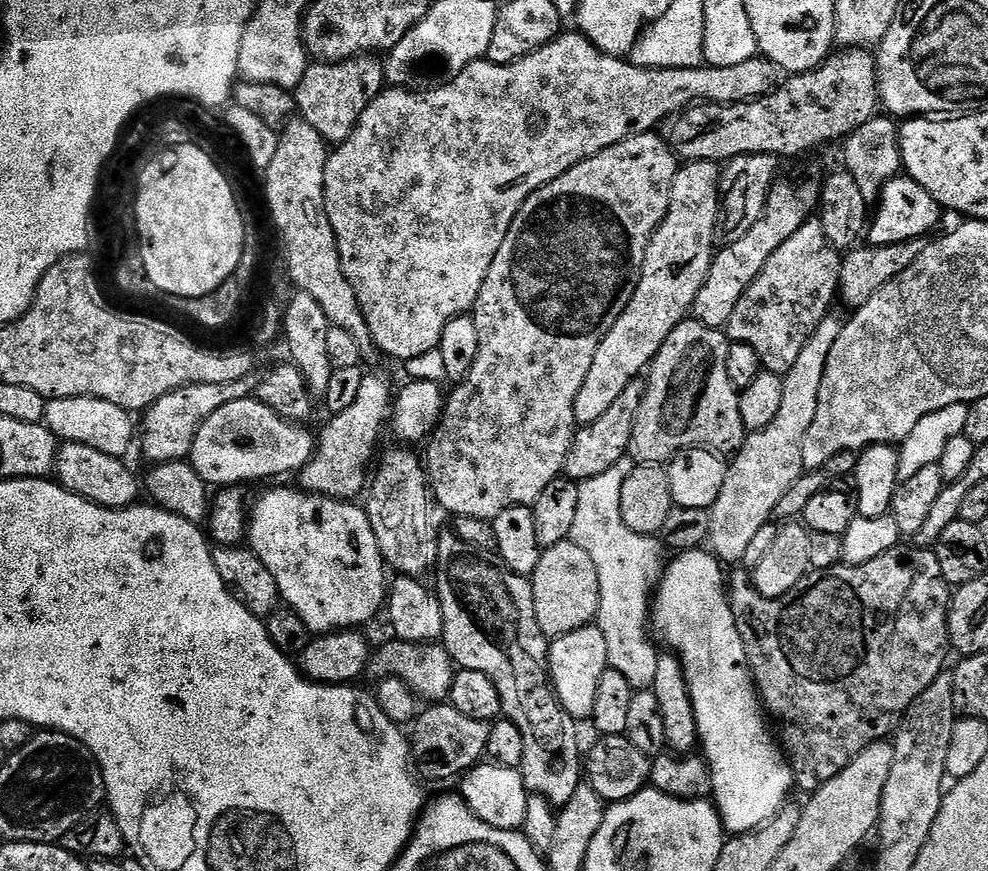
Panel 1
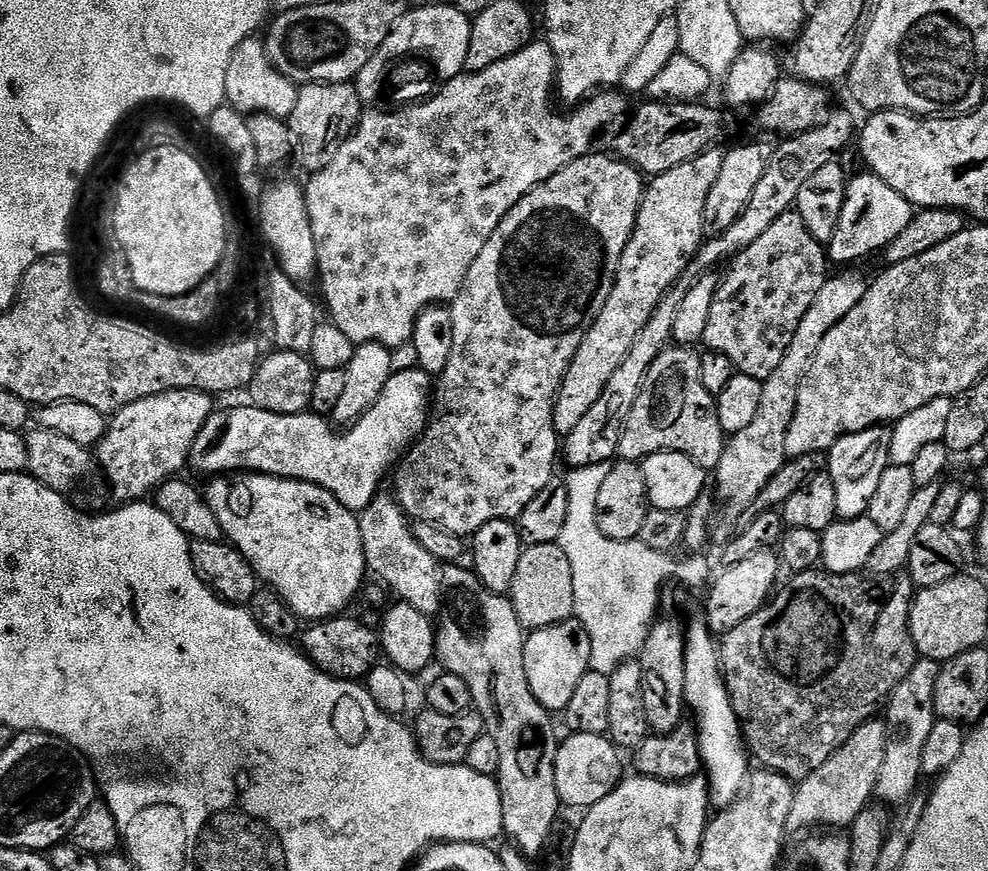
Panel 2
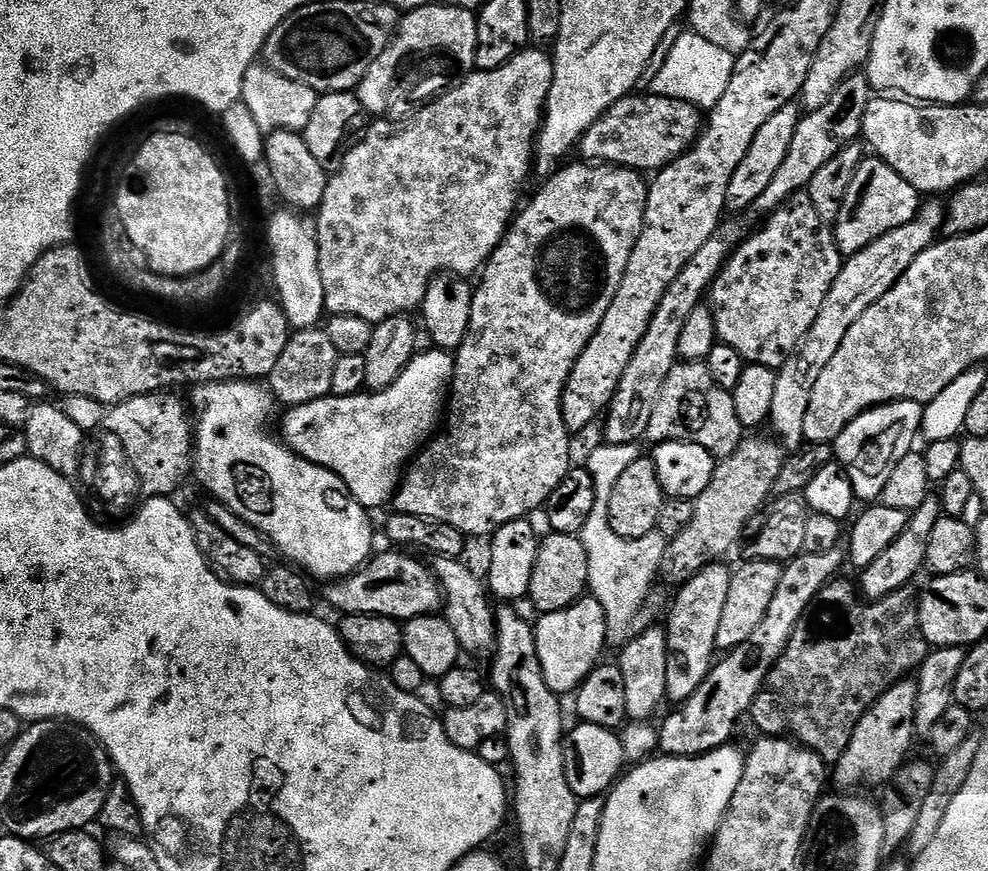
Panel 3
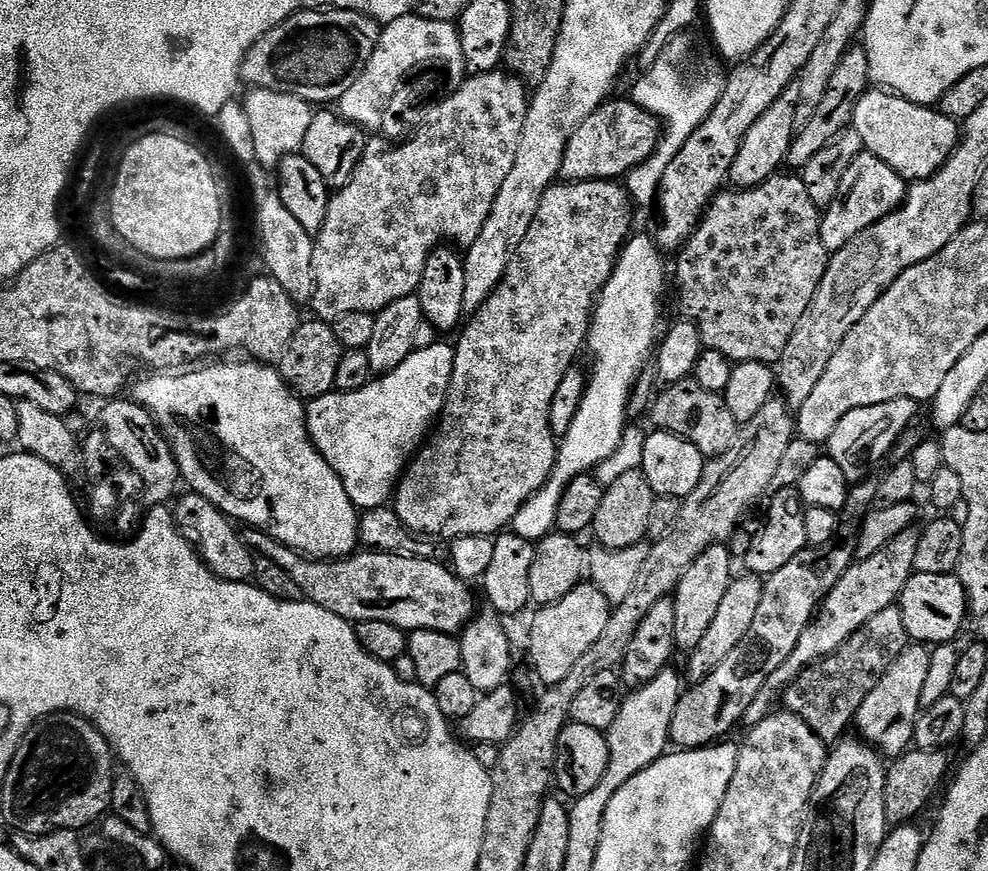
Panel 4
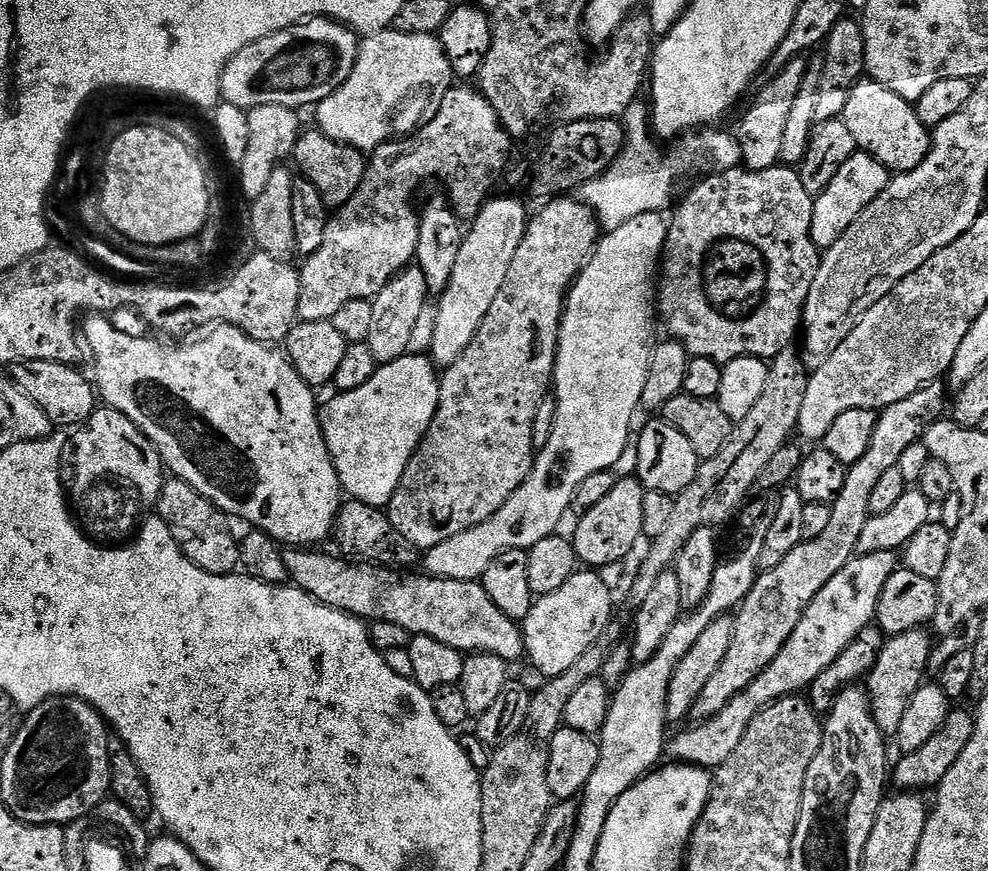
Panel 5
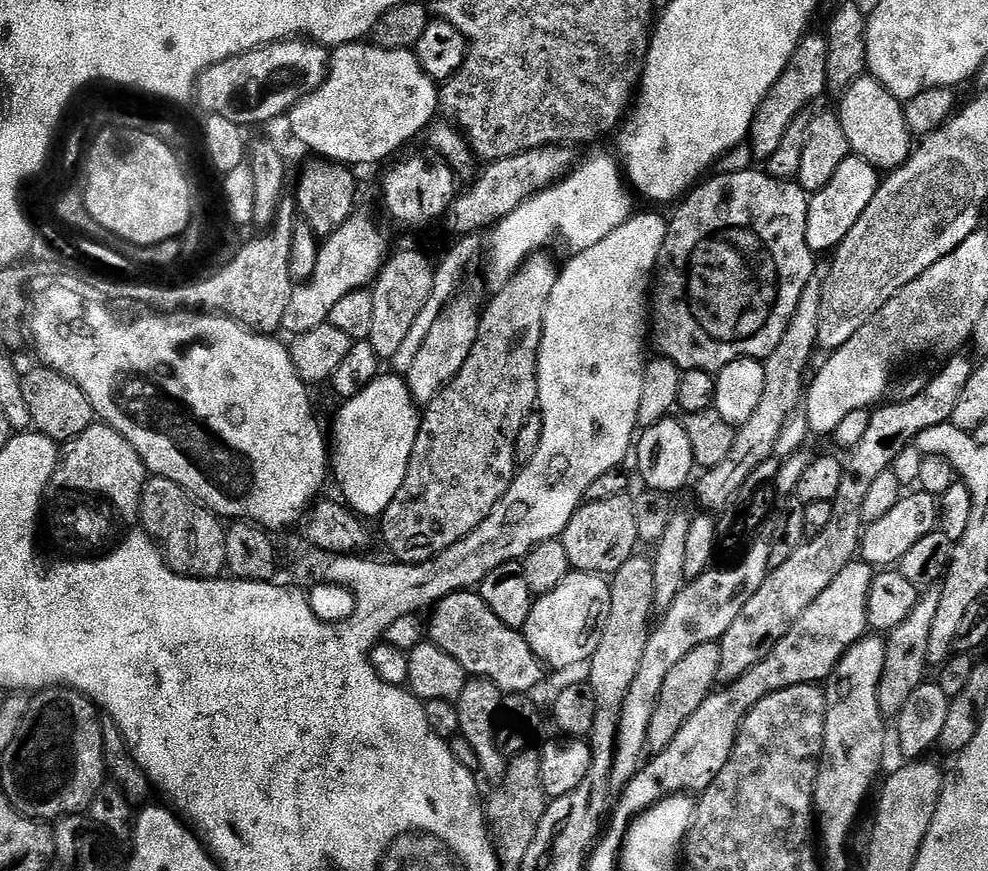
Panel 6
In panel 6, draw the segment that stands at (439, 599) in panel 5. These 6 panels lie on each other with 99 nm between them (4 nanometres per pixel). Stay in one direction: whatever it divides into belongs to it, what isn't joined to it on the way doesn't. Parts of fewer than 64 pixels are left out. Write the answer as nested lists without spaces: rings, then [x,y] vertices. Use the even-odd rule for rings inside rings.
[[[465,590],[454,592],[437,601],[431,609],[432,617],[426,620],[426,636],[431,643],[438,645],[446,654],[450,654],[461,664],[465,673],[472,678],[485,678],[494,682],[505,694],[528,694],[544,680],[545,665],[534,654],[528,645],[523,631],[506,626],[490,606],[480,597],[479,591]]]

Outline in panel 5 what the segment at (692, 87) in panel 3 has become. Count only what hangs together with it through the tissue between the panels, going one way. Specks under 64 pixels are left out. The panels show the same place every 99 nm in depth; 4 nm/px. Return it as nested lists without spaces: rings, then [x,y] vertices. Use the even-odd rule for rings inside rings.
[[[647,101],[632,103],[624,112],[622,123],[626,133],[624,149],[605,172],[578,192],[579,199],[595,212],[596,219],[605,229],[622,226],[622,222],[630,222],[630,218],[638,218],[638,214],[663,213],[664,208],[671,209],[672,195],[676,192],[676,176],[682,169],[691,170],[698,174],[697,177],[703,178],[741,167],[742,148],[737,135],[732,132],[703,128],[681,135],[673,143],[674,148],[664,156],[657,137],[650,131],[651,107]]]

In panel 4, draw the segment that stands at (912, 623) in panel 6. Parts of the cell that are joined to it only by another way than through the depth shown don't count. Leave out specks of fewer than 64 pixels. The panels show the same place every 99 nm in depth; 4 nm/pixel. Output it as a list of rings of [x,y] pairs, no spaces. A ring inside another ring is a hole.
[[[909,643],[889,665],[886,674],[882,674],[878,686],[874,686],[870,694],[866,694],[866,702],[858,706],[858,714],[854,721],[855,731],[860,731],[859,739],[879,752],[881,757],[900,757],[913,747],[914,726],[922,711],[919,695],[925,685],[931,656],[931,651],[925,645]]]

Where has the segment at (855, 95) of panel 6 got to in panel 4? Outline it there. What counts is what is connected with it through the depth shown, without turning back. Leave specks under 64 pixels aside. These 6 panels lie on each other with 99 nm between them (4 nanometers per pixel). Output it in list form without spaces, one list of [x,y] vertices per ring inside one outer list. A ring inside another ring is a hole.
[[[869,90],[864,93],[854,110],[851,127],[856,129],[858,138],[862,138],[864,151],[882,158],[882,162],[886,162],[886,166],[890,166],[890,170],[897,172],[905,182],[928,180],[932,177],[951,158],[962,135],[957,121],[942,114],[935,107],[915,104],[887,90]]]

